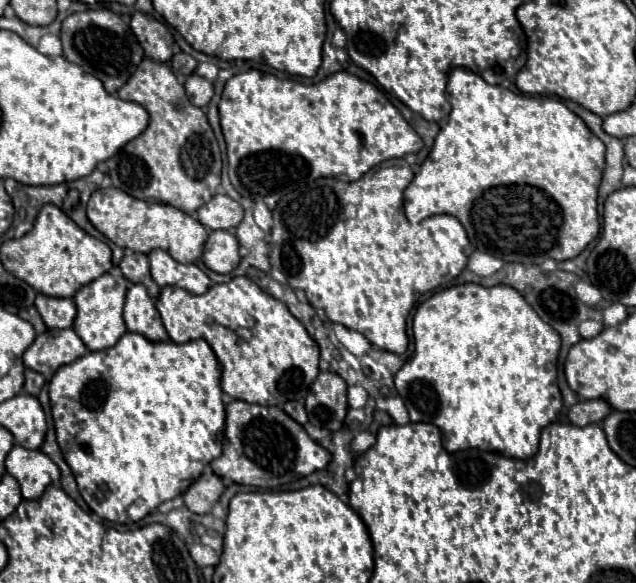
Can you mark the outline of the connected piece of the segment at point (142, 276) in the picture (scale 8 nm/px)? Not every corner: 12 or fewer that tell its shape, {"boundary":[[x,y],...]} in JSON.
{"boundary":[[125,250],[119,264],[123,276],[143,284],[151,298],[159,286],[149,274],[149,260],[141,252]]}

